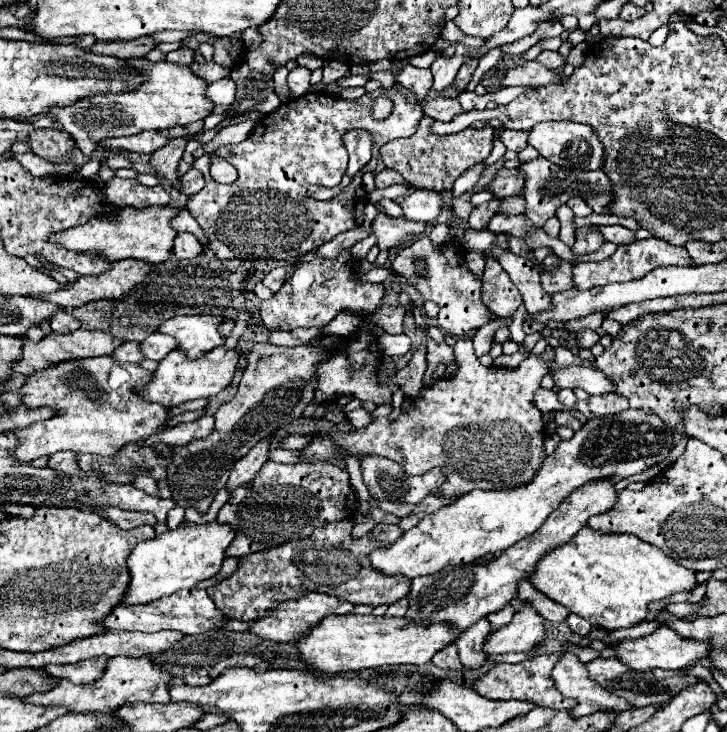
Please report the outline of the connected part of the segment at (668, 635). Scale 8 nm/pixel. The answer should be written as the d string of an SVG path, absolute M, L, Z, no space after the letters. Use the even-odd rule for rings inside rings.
M660 626L654 634L644 636L640 640L626 640L618 646L612 646L614 650L618 650L620 660L630 666L632 670L638 672L646 672L646 670L680 670L680 668L688 668L698 660L708 658L710 654L710 642L706 640L690 640L690 638L682 638L678 636L670 626Z

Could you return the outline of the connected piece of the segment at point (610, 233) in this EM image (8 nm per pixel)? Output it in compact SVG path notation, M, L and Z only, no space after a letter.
M594 225L594 227L600 230L605 241L615 243L616 245L629 244L636 240L633 231L619 225L599 227Z

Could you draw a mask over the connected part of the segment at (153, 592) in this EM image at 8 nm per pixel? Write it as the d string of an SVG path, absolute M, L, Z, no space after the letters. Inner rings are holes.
M208 522L208 524L180 524L154 540L140 542L130 558L130 590L122 604L148 604L158 598L170 596L182 588L194 588L198 582L212 578L220 572L226 558L226 548L234 540L234 530L228 524Z

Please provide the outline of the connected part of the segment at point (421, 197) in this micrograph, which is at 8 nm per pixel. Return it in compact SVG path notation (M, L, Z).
M414 190L410 196L402 200L402 210L408 220L432 222L440 216L442 206L442 196L434 190Z

